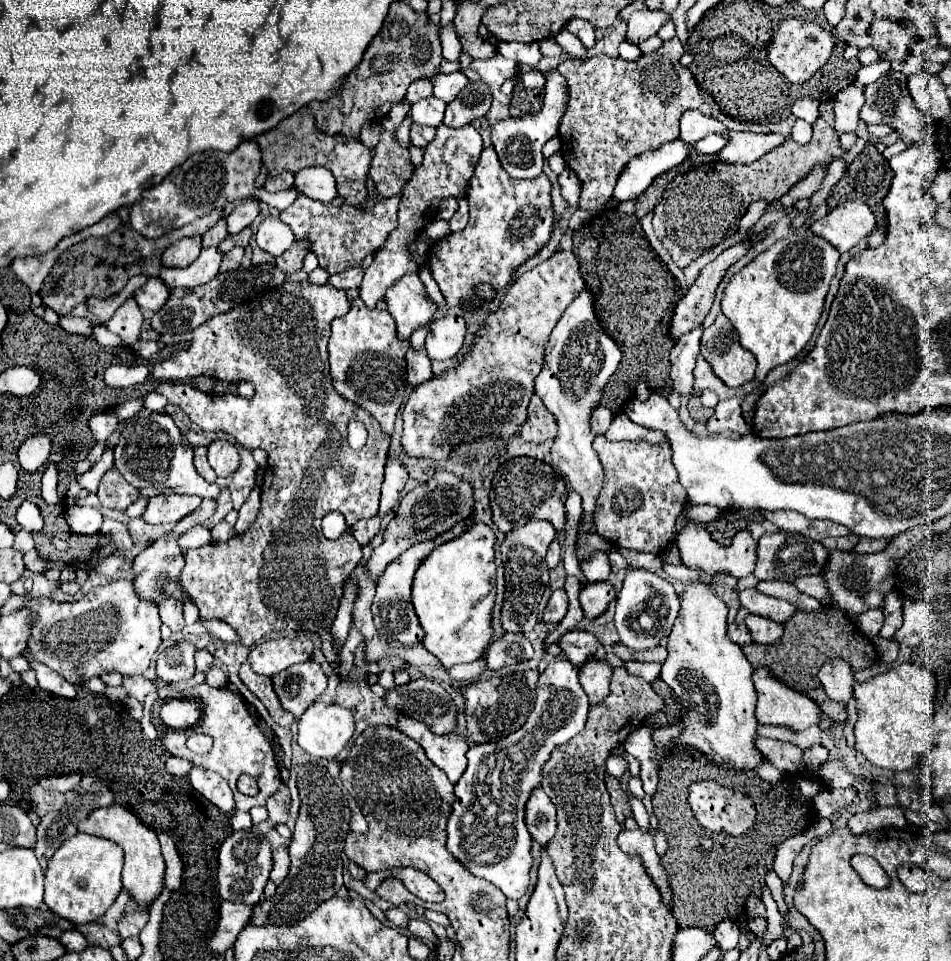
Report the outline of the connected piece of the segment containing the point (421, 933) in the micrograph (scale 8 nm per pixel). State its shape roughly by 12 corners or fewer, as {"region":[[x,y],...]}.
{"region":[[410,920],[408,930],[420,940],[438,942],[426,922]]}

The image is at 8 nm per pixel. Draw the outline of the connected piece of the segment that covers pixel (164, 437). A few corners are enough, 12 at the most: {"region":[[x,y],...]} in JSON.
{"region":[[168,414],[126,420],[114,466],[142,496],[218,498]]}

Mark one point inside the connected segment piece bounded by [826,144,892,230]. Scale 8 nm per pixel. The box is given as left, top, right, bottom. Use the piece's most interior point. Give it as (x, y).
(868, 178)

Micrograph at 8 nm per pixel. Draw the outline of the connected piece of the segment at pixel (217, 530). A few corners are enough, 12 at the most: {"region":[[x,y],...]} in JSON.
{"region":[[226,522],[212,528],[212,540],[230,540],[236,534]]}

